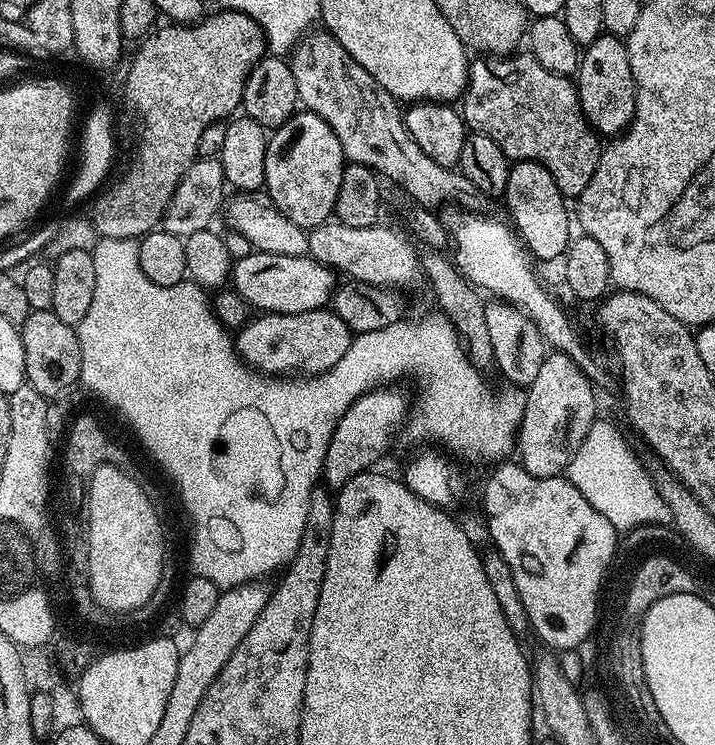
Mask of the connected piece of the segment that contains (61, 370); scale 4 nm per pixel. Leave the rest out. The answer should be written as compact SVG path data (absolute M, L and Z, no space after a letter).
M51 310L30 313L26 322L18 325L22 338L22 350L26 354L26 383L34 386L45 398L60 396L67 388L77 387L82 370L82 346L78 342L76 328L62 322Z

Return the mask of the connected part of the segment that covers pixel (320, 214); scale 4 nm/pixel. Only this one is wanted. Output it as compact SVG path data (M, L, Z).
M298 110L268 137L264 188L272 205L299 228L324 224L336 211L338 186L346 167L334 130L314 112Z

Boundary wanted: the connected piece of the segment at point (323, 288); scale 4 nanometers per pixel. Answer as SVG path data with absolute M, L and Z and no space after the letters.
M252 250L233 263L230 284L249 309L264 314L302 314L306 310L323 308L331 301L338 287L338 276L333 269L318 263L309 255L287 256Z

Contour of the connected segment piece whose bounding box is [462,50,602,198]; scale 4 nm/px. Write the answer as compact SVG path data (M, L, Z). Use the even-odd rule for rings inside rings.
M520 50L511 56L499 58L473 59L468 66L468 84L464 87L463 104L464 123L472 132L481 132L486 134L486 138L494 138L494 142L498 142L498 146L502 146L508 155L509 161L533 160L546 166L546 170L550 170L550 178L558 182L558 190L565 198L579 198L582 190L586 190L586 182L594 178L602 140L584 117L579 91L569 77L546 70L542 62L532 57L531 51Z

